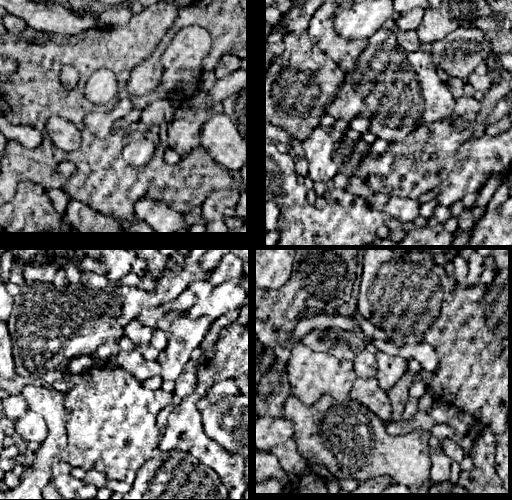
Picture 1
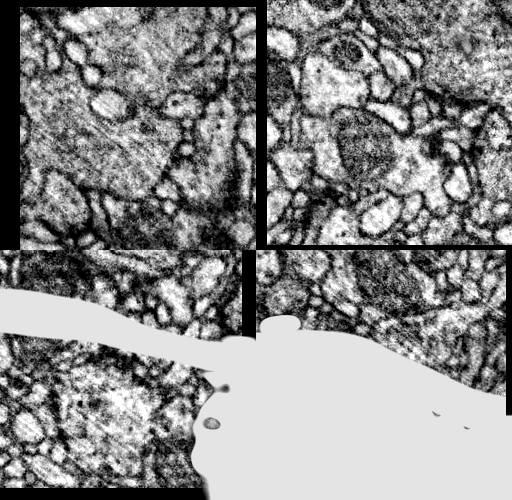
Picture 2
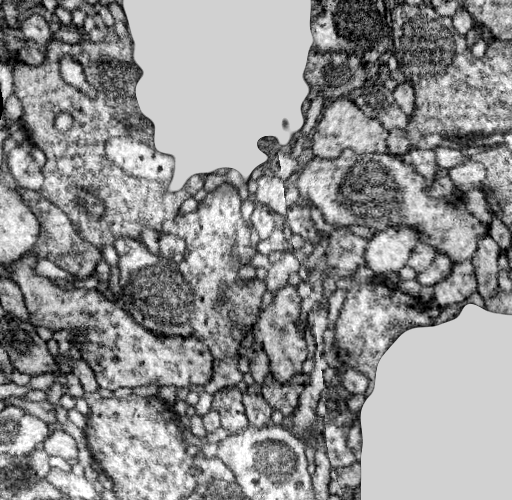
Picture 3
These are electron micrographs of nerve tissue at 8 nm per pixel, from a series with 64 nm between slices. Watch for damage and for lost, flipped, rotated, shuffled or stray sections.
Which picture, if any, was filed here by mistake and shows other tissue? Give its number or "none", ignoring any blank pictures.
none

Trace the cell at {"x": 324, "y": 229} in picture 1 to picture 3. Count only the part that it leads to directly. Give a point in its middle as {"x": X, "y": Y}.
{"x": 271, "y": 467}

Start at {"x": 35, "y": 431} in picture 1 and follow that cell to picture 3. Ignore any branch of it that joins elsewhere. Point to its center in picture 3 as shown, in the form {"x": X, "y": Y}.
{"x": 60, "y": 443}

